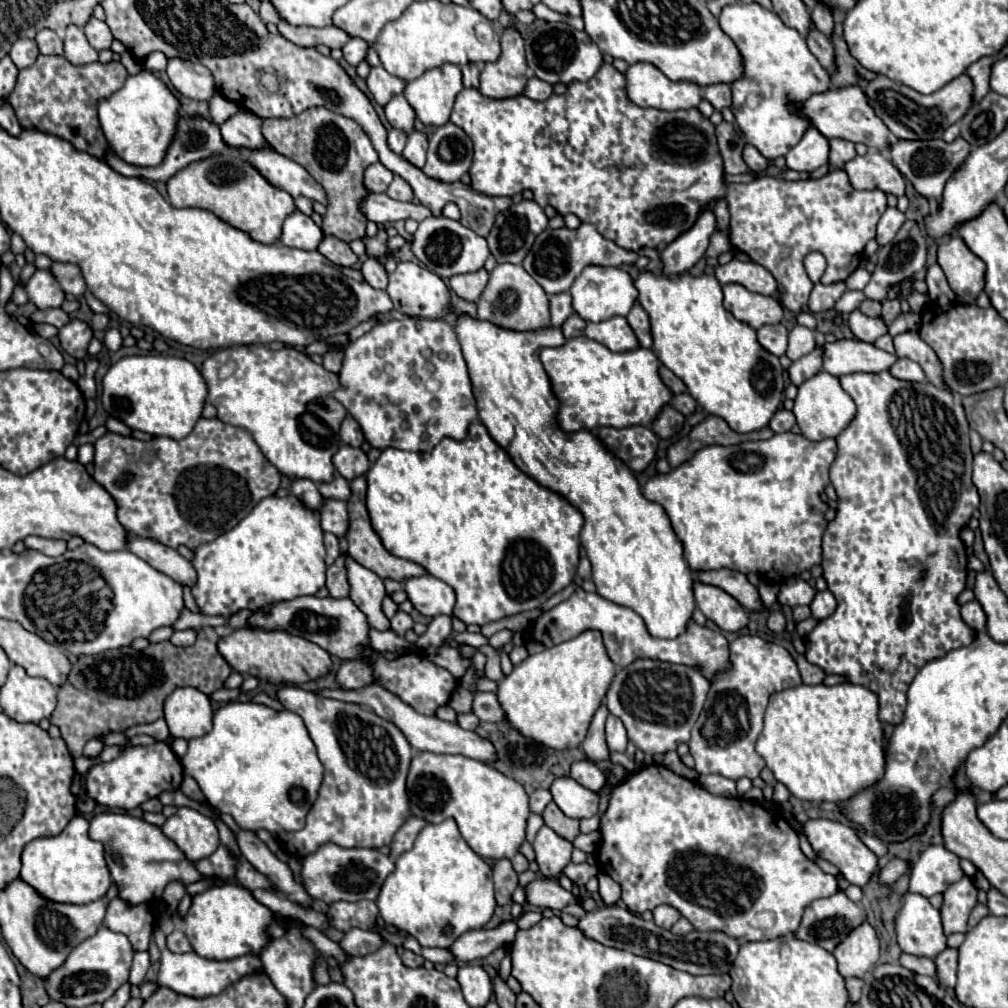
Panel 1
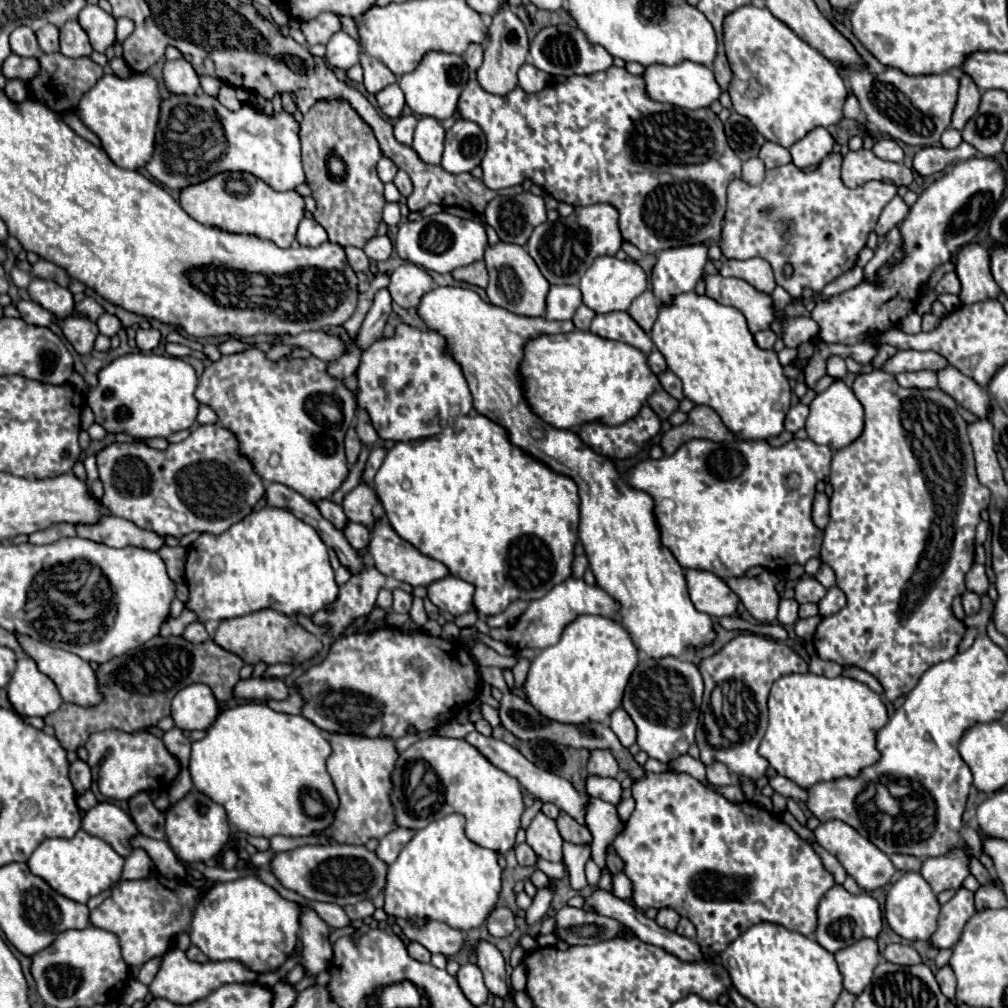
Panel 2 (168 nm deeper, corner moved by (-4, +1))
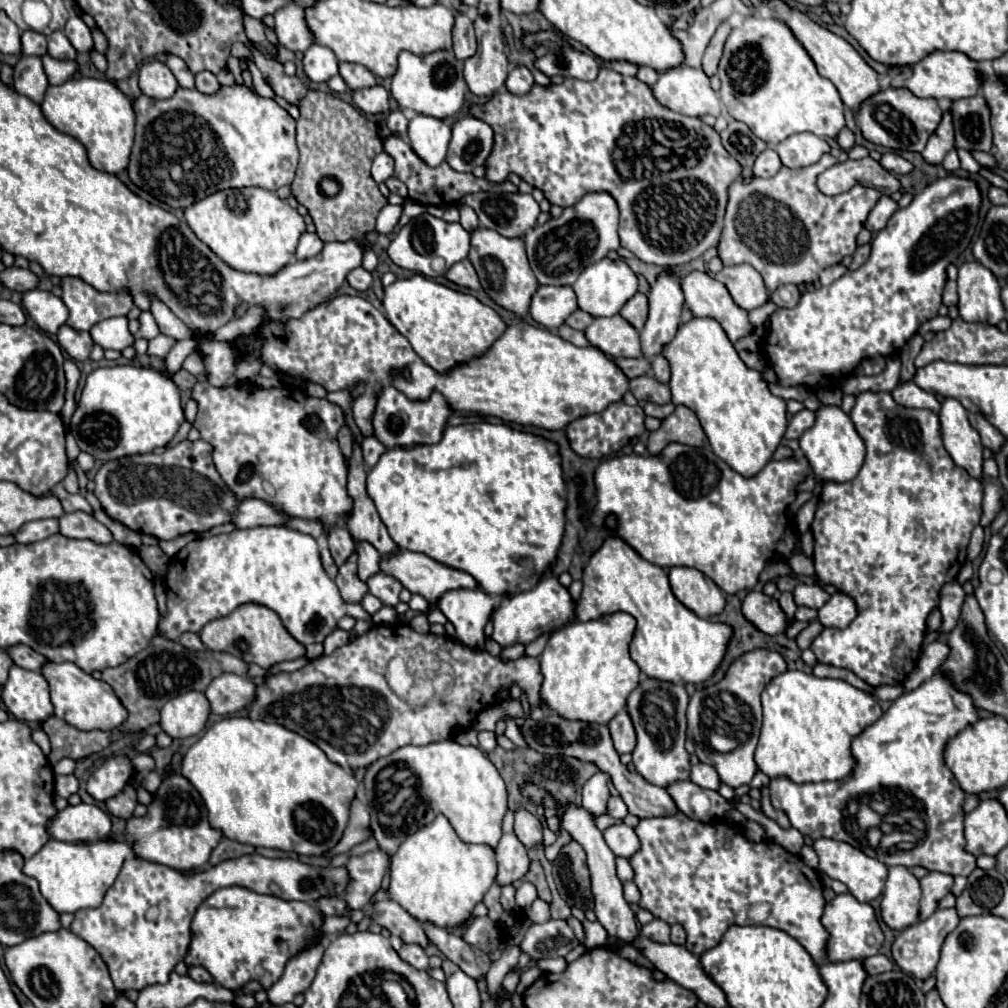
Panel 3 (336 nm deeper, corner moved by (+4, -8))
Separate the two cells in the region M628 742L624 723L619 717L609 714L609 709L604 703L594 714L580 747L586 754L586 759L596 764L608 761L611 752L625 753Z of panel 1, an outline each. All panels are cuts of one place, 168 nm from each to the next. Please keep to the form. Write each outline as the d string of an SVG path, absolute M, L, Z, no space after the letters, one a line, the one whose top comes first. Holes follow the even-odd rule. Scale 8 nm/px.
M600 705L597 713L594 714L588 729L586 738L581 743L586 759L591 763L602 763L608 761L611 756L608 742L606 740L605 722L609 715L607 705Z
M609 714L605 722L606 740L611 752L625 753L627 743L626 728L619 717Z

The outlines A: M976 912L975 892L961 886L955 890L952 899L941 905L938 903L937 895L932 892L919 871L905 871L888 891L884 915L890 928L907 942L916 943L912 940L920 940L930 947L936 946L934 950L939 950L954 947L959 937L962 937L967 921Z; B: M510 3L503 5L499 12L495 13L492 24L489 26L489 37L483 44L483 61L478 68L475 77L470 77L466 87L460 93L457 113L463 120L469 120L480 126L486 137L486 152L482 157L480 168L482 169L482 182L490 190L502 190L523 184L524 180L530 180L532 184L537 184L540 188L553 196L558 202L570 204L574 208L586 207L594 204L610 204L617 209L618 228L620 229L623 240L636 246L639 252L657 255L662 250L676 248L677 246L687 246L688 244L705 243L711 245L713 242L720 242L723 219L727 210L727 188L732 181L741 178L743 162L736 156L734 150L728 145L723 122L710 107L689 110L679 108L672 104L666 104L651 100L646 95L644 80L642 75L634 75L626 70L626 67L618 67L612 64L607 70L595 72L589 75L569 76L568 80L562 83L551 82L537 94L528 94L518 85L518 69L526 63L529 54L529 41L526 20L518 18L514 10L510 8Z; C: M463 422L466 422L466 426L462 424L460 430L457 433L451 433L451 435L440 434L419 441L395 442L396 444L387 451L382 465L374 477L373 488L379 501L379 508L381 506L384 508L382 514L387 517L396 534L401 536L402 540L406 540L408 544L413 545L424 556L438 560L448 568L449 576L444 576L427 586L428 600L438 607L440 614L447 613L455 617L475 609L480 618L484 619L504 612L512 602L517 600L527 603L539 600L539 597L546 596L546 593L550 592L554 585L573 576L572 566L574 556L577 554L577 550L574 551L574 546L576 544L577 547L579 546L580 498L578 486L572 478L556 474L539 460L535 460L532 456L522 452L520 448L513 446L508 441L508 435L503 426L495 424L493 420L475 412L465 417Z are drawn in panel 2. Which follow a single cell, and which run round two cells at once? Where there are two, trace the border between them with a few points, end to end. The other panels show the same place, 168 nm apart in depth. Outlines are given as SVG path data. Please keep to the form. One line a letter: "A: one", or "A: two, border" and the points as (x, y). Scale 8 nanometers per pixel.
A: two, border (941, 905), (937, 917), (937, 927), (929, 937), (928, 944)
B: two, border (475, 76), (477, 81), (487, 91), (492, 93), (502, 95), (518, 87)
C: two, border (449, 575), (455, 575), (473, 585), (474, 591), (471, 599), (473, 608)

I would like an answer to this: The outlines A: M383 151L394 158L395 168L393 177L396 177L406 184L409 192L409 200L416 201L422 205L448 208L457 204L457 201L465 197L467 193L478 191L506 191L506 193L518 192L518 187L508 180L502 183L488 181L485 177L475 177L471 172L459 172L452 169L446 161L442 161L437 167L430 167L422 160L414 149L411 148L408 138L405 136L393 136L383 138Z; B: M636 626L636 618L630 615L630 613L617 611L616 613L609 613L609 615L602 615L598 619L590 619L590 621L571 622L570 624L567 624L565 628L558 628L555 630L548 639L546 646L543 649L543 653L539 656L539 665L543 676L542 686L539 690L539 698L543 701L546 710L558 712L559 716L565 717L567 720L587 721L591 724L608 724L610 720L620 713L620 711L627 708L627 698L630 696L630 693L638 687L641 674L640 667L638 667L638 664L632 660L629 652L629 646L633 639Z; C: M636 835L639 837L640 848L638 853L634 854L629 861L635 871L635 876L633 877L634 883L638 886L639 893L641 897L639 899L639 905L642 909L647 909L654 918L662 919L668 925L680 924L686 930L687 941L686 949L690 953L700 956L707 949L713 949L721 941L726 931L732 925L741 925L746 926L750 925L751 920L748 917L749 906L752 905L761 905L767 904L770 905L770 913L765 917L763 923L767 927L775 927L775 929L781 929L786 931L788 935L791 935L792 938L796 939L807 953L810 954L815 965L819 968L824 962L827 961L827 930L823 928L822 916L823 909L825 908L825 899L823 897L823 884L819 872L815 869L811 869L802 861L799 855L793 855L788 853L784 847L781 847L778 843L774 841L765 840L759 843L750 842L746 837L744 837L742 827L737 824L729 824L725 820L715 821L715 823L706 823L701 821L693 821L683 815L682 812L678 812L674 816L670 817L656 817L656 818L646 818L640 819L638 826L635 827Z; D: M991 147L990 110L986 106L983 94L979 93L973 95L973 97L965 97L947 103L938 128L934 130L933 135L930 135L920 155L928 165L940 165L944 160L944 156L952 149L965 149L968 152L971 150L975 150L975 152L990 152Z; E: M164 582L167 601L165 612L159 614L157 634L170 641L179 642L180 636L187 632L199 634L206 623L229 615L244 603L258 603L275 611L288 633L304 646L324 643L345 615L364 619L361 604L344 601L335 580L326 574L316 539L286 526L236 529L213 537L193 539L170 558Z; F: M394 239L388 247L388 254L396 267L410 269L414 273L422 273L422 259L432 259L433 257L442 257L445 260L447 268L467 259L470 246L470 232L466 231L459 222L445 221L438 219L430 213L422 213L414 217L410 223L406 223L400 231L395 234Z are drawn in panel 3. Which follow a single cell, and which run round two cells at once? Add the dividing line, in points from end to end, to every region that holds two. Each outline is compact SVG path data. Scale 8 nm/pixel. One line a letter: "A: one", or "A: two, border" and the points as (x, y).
A: one
B: one
C: one
D: two, border (945, 109), (951, 116), (955, 147)
E: one
F: one

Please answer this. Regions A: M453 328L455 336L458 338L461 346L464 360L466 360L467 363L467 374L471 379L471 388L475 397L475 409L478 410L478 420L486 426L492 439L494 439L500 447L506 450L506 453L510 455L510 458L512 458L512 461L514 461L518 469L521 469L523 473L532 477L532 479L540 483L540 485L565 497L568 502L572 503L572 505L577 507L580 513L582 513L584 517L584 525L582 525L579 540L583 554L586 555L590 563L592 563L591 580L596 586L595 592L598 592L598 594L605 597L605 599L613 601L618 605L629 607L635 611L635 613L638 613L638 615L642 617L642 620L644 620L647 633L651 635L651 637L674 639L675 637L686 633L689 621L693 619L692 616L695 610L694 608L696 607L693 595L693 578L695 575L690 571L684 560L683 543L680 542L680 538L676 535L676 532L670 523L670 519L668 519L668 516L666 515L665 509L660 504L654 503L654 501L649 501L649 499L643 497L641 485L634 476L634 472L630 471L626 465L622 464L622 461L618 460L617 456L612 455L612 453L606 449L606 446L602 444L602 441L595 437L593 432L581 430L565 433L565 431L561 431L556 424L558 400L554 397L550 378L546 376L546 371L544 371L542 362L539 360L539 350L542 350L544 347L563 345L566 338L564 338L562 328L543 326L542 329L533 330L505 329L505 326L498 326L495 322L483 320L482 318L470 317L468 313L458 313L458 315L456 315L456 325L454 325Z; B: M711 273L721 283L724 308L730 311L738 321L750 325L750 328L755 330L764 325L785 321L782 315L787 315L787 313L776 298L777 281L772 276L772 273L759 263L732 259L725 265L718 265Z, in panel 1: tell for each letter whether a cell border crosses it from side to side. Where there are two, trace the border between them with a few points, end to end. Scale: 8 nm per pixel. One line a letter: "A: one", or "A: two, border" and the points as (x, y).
A: one
B: two, border (722, 286), (728, 282), (737, 282), (751, 291), (775, 296)

